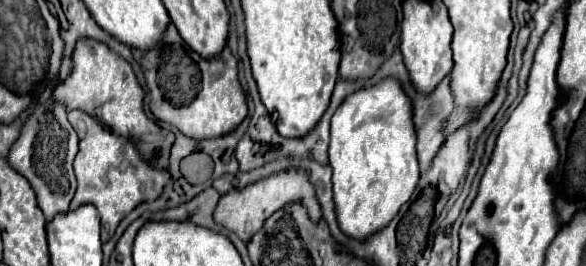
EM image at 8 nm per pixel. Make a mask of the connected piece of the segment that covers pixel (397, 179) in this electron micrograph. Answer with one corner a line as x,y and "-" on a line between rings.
395,77
381,79
369,89
359,89
343,99
331,117
331,141
329,141
329,165
333,167
333,195
337,207
337,219
343,233
355,239
383,229
405,205
419,179
419,163
415,153
415,123
413,103
403,91
403,85

